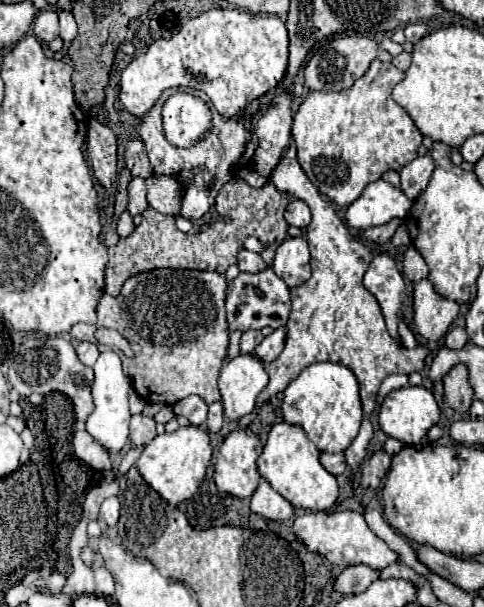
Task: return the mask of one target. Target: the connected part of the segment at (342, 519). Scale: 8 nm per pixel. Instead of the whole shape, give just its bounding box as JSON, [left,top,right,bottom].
[292,511,398,569]

